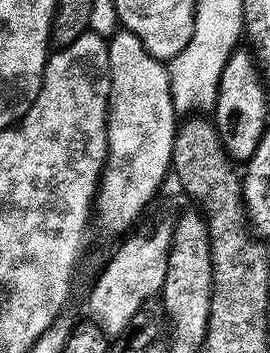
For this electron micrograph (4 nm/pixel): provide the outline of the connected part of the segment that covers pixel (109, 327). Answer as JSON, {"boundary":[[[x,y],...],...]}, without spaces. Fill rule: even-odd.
{"boundary":[[[168,222],[157,224],[148,235],[128,234],[124,238],[128,239],[112,253],[111,260],[96,277],[87,295],[87,311],[91,314],[88,316],[90,322],[96,323],[109,337],[123,334],[133,313],[162,292],[172,232],[172,224]]]}

